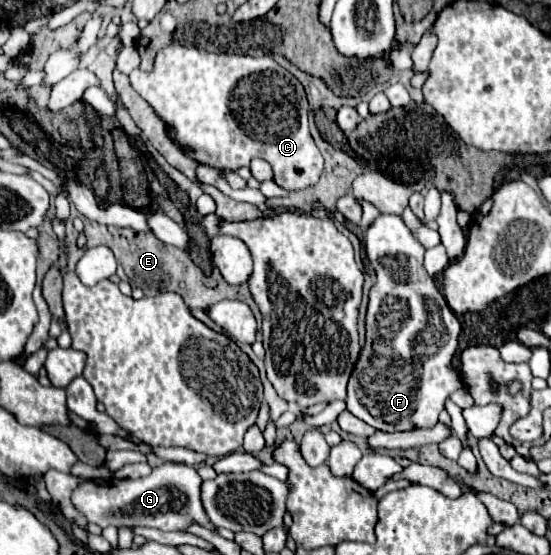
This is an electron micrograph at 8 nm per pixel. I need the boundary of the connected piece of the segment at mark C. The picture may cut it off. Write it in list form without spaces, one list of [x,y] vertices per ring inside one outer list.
[[[174,43],[159,51],[151,73],[135,69],[129,79],[133,89],[153,105],[155,113],[163,117],[163,121],[169,123],[167,127],[175,129],[177,145],[199,163],[221,171],[237,171],[239,167],[249,165],[253,157],[261,157],[271,163],[275,183],[287,191],[307,189],[319,181],[323,157],[309,133],[307,97],[303,85],[271,57],[227,55]]]

